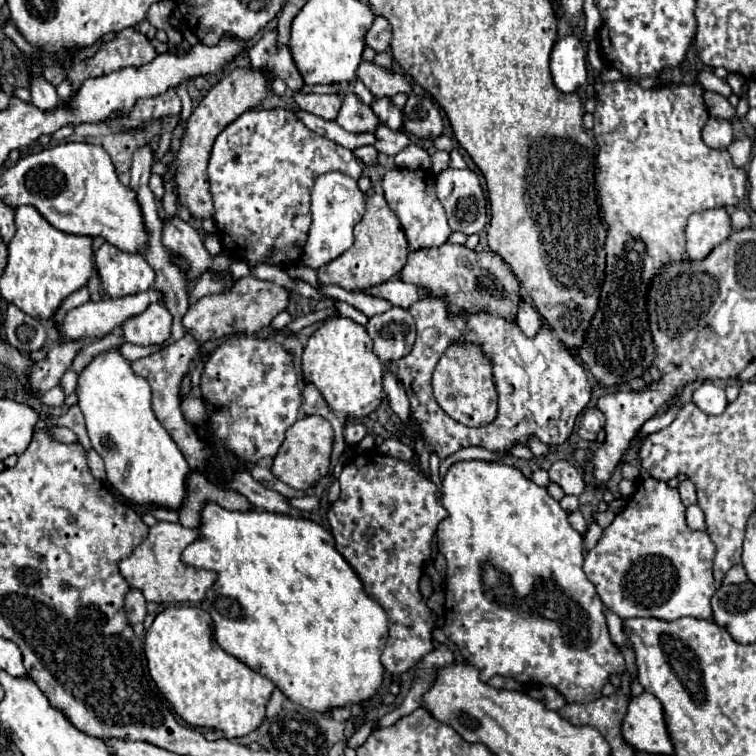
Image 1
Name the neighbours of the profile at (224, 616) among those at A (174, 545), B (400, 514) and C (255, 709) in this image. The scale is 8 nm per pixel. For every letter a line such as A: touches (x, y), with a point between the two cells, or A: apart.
A: touches (196, 566)
B: touches (367, 594)
C: touches (231, 654)

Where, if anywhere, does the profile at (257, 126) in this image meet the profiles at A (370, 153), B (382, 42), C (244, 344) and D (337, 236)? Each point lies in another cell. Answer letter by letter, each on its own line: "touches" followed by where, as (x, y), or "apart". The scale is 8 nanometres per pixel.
A: touches (356, 158)
B: apart
C: apart
D: touches (310, 202)

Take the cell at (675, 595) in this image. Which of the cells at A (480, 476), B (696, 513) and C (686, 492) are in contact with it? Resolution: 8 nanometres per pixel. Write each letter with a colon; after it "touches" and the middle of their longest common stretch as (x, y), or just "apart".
A: touches (592, 582)
B: touches (689, 525)
C: touches (680, 498)

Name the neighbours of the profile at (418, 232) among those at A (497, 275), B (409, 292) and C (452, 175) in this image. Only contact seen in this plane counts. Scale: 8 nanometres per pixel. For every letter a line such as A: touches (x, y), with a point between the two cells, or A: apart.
A: touches (428, 247)
B: apart
C: touches (442, 204)

